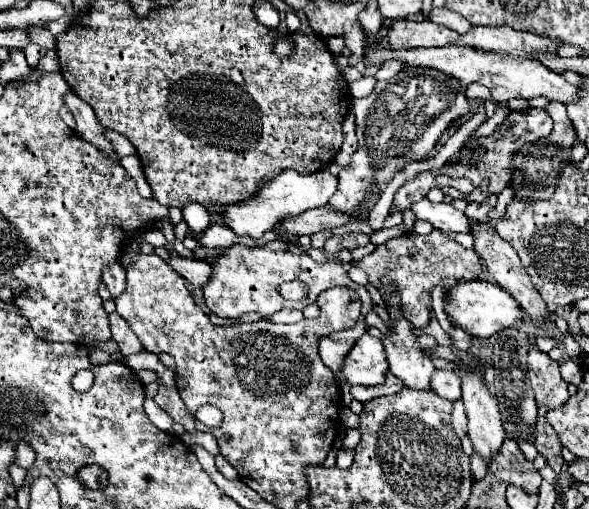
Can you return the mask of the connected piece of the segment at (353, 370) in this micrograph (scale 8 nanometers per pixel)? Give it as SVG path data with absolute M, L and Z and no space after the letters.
M363 334L353 350L347 354L343 364L343 376L349 384L379 386L385 382L389 364L385 360L385 350L379 338Z

